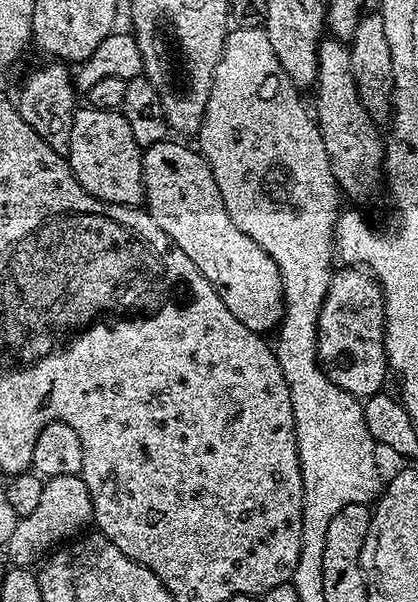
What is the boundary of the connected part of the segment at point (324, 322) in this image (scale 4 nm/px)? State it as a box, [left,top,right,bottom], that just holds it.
[319,266,389,398]

